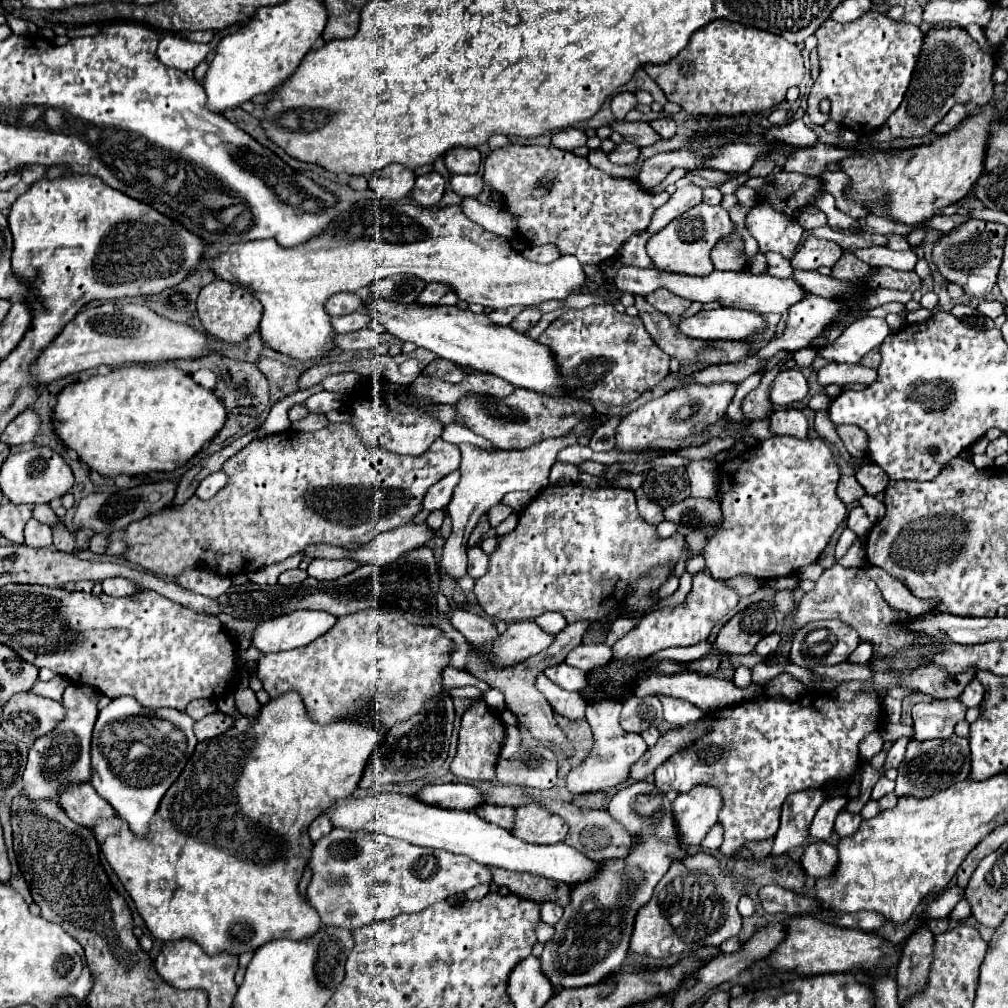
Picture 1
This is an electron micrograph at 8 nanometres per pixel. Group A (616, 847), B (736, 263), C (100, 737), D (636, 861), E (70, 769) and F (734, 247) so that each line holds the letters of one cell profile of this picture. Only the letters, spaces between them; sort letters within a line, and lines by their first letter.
A
B F
C
D
E

